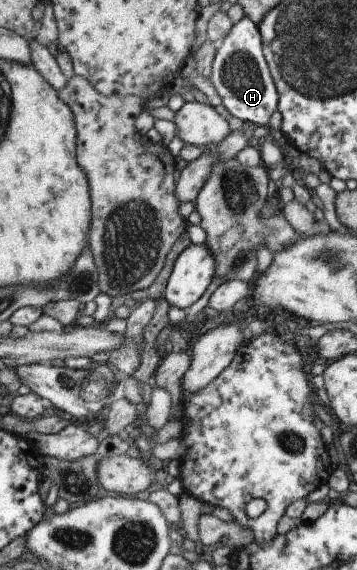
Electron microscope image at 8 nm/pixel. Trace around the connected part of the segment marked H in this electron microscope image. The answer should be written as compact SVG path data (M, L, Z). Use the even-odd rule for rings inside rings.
M247 17L232 23L225 37L216 44L210 81L221 99L221 105L231 116L246 122L247 126L267 126L269 118L276 111L278 98L261 50L257 27Z

